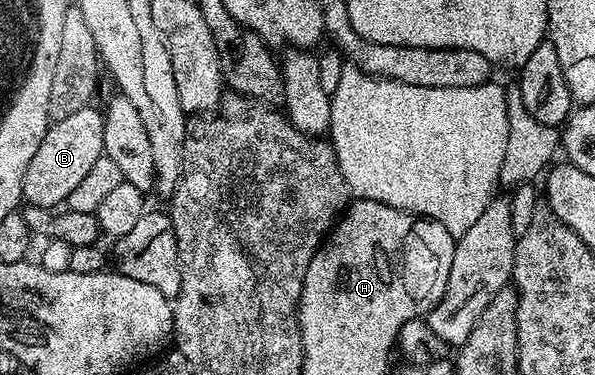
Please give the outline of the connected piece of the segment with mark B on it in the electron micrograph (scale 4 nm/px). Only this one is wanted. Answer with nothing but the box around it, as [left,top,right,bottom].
[22,108,104,210]

